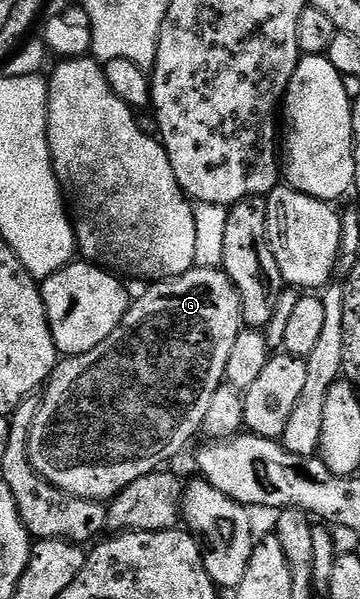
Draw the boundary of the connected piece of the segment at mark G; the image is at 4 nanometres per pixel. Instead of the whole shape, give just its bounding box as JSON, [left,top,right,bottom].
[27,268,243,503]

